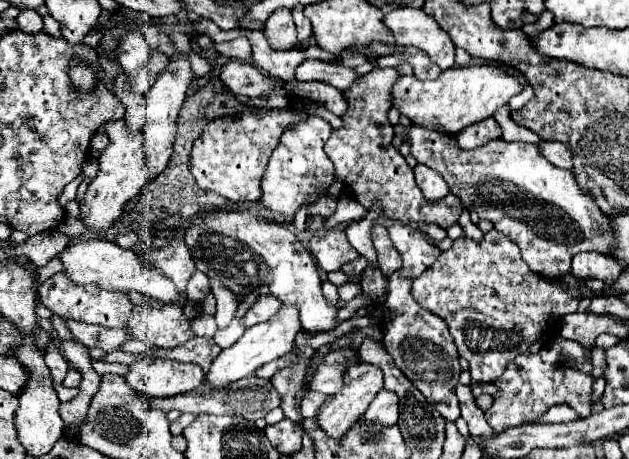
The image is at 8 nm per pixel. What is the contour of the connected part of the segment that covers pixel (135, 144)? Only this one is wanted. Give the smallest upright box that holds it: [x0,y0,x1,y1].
[79,120,149,232]

